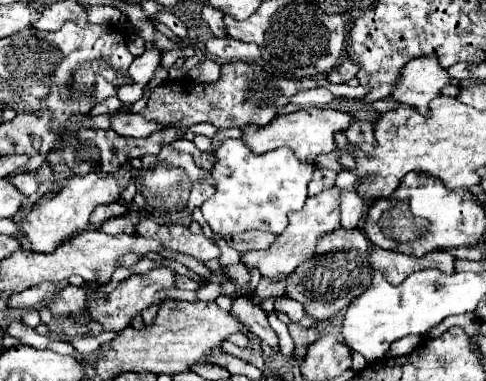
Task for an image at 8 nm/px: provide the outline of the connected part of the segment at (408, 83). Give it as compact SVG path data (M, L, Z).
M418 57L406 63L390 97L428 115L428 103L440 95L440 89L448 85L448 81L446 69L442 69L434 57Z

